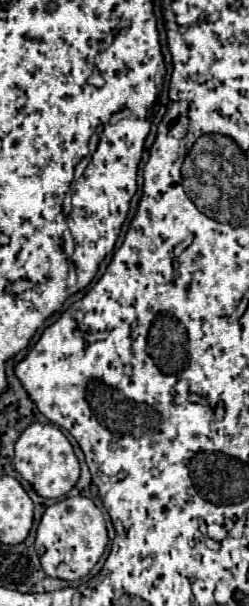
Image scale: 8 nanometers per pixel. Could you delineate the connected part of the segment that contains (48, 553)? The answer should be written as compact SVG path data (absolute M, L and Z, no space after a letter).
M82 495L66 497L50 505L44 511L36 533L36 551L40 555L42 569L50 577L66 581L76 581L88 575L88 571L98 563L106 545L108 545L108 533L104 517L92 499Z

